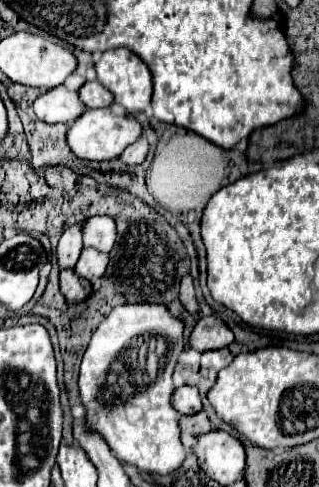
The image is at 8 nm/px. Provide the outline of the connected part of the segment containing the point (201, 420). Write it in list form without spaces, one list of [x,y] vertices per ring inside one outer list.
[[[201,410],[199,414],[191,414],[191,416],[181,416],[179,418],[179,428],[181,432],[187,432],[187,434],[203,434],[203,432],[209,432],[211,430],[211,424],[209,424],[209,418],[207,414]]]

